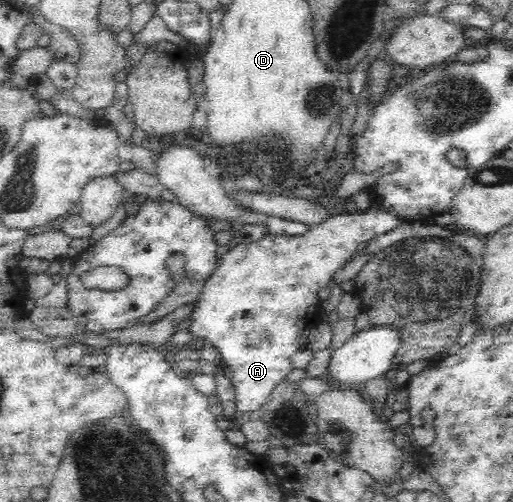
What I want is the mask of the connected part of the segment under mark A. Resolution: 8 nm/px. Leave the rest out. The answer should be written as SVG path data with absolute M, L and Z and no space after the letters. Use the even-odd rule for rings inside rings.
M380 210L353 212L330 217L314 226L305 235L284 236L266 234L252 243L242 243L229 249L219 261L217 271L208 278L202 295L190 314L188 333L202 338L216 348L221 364L228 369L235 389L236 413L258 410L270 397L272 389L292 373L290 357L308 347L308 335L321 322L321 302L318 291L328 286L336 271L352 261L365 242L396 229L402 220Z

